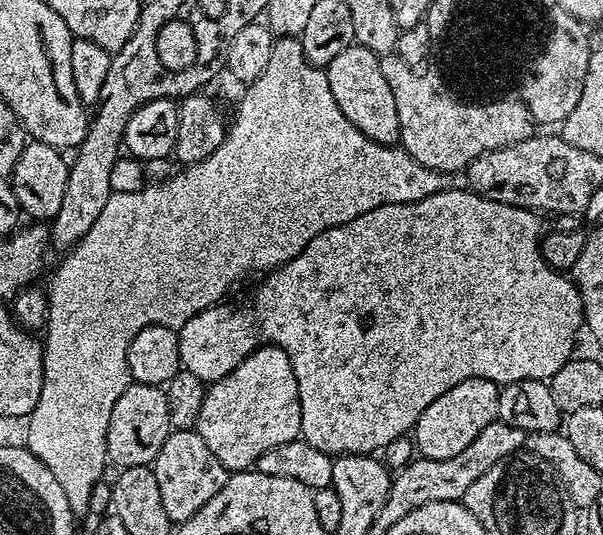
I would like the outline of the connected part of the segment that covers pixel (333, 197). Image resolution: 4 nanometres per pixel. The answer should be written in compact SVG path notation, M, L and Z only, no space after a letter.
M278 36L271 47L271 63L267 63L263 75L259 75L259 79L248 82L244 86L245 94L241 97L241 102L237 105L237 114L234 115L233 121L231 117L231 124L227 129L227 136L223 143L219 143L219 147L215 151L215 155L207 155L207 159L203 159L203 163L195 163L194 165L186 165L174 177L166 179L162 185L153 185L153 183L146 184L145 188L140 193L112 193L107 199L107 207L103 207L103 211L99 211L99 219L95 219L95 224L91 226L91 231L87 231L87 235L77 242L68 250L69 253L61 261L61 266L53 273L53 278L49 281L49 289L47 288L47 296L49 299L49 315L47 318L47 330L49 329L49 338L44 338L43 348L45 350L45 362L43 363L43 391L39 395L39 403L35 403L32 413L27 418L29 430L25 433L24 444L35 455L35 459L39 459L43 463L43 467L47 467L47 471L51 471L51 475L55 475L56 481L59 482L59 487L63 487L63 495L67 495L67 503L71 507L74 515L83 515L89 513L89 504L91 503L91 491L102 480L101 477L105 473L105 465L107 466L107 454L105 451L105 444L107 443L107 427L111 423L111 411L115 411L115 403L119 399L119 395L123 395L123 391L127 391L127 387L131 384L131 378L128 371L127 351L128 345L134 339L137 332L142 331L148 325L166 325L167 327L176 330L179 325L188 326L192 322L193 316L201 313L205 309L211 308L222 300L221 297L237 280L240 279L244 273L249 273L252 269L265 269L264 271L272 271L280 266L286 265L291 259L295 259L295 255L299 255L299 251L303 251L303 247L307 247L307 243L311 243L311 239L315 239L315 235L319 235L323 231L327 231L331 227L339 227L343 223L347 223L351 219L355 219L359 215L367 215L367 211L375 211L375 207L383 207L384 205L394 205L395 203L415 203L422 201L427 195L435 195L444 189L456 189L459 185L459 177L456 173L440 173L431 167L423 167L423 163L419 163L411 154L405 152L400 147L391 145L380 145L371 139L367 139L367 135L363 135L363 131L359 131L351 123L351 119L347 119L347 115L343 115L343 111L339 111L339 103L335 103L335 95L331 95L331 83L327 83L327 75L325 69L311 65L305 60L303 55L303 47L297 37L280 37Z

